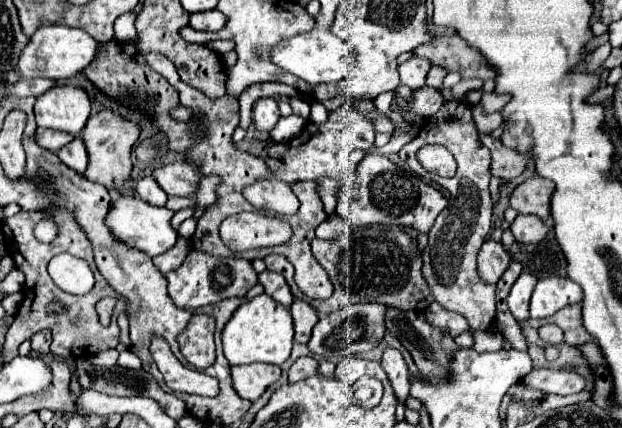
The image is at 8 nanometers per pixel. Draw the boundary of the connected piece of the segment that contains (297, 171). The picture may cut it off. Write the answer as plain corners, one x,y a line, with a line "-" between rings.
340,106
338,110
328,114
324,124
308,122
302,132
290,140
280,144
266,144
266,140
252,140
248,152
256,158
262,158
270,168
270,174
264,180
256,180
250,186
244,186
244,198
257,210
273,212
286,216
298,211
298,198
292,194
290,184
302,180
318,180
324,176
336,178
338,174
348,170
348,156
352,150
370,150
374,146
374,124
368,116
348,110
350,106

